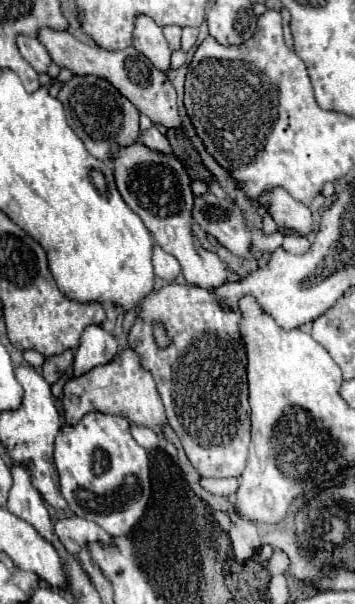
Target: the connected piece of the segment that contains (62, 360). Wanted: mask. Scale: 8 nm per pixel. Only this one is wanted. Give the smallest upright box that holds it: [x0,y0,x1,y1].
[43,350,73,384]

